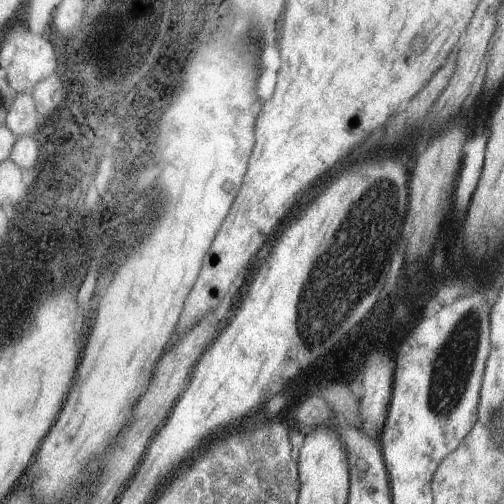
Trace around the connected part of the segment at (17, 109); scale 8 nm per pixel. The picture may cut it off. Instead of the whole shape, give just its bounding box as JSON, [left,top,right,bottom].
[5,93,40,137]

